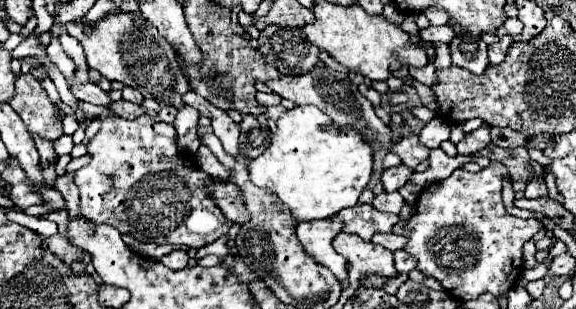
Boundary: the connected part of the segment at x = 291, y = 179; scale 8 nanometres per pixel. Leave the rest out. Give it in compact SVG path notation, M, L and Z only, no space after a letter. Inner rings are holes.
M312 105L282 113L270 147L246 165L250 181L276 193L298 223L330 219L340 209L354 207L372 175L370 145L352 129L342 133L320 131L318 127L324 123L330 123L330 119Z

